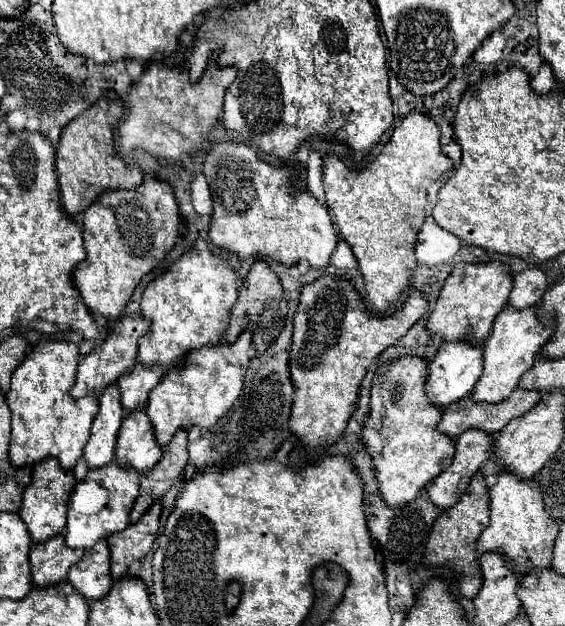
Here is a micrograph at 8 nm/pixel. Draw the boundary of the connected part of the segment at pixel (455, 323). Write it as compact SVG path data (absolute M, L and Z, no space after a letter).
M497 260L487 264L457 264L441 288L435 310L427 318L429 332L439 334L445 340L469 340L471 344L481 346L491 332L495 316L507 304L511 288L513 274L507 264Z

